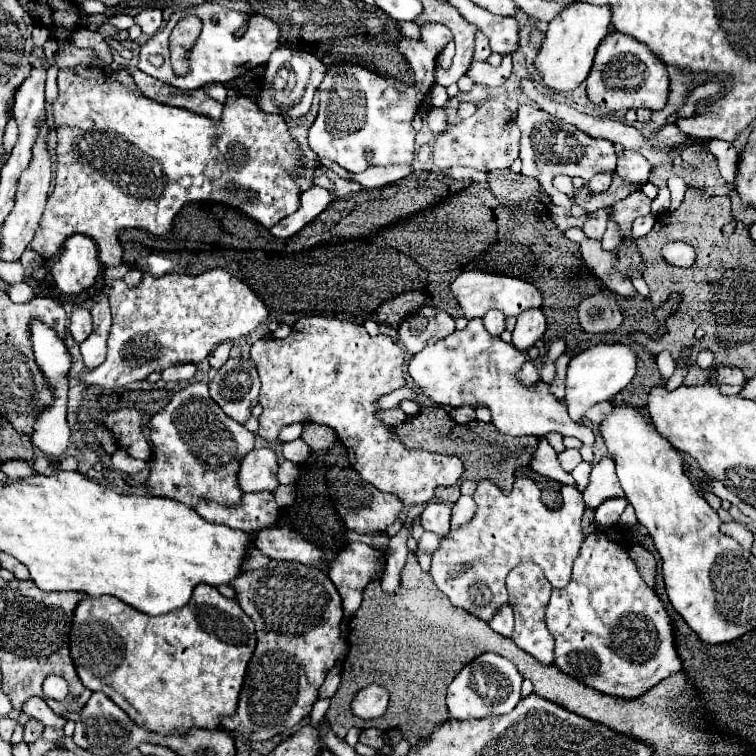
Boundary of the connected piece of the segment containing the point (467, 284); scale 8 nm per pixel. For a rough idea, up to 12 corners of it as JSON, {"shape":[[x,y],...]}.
{"shape":[[463,271],[451,291],[467,319],[501,309],[507,317],[541,307],[535,285]]}

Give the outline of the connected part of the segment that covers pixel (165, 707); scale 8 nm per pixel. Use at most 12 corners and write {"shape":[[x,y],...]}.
{"shape":[[197,585],[143,615],[81,601],[71,655],[141,729],[219,729],[255,651]]}

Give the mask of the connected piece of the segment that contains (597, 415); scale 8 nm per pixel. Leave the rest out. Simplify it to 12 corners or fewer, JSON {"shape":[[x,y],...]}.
{"shape":[[599,403],[585,413],[589,423],[601,423],[615,407]]}

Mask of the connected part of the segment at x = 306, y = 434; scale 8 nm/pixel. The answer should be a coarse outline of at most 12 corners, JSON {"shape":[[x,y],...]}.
{"shape":[[307,423],[301,439],[311,451],[329,449],[337,433],[329,427]]}

